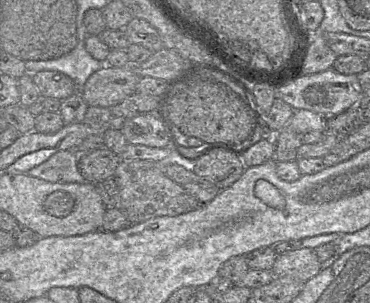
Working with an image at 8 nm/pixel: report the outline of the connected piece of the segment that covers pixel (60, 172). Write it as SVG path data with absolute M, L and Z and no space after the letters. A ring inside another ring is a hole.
M60 151L27 174L52 183L85 183L78 169L78 159L79 154L75 151Z

